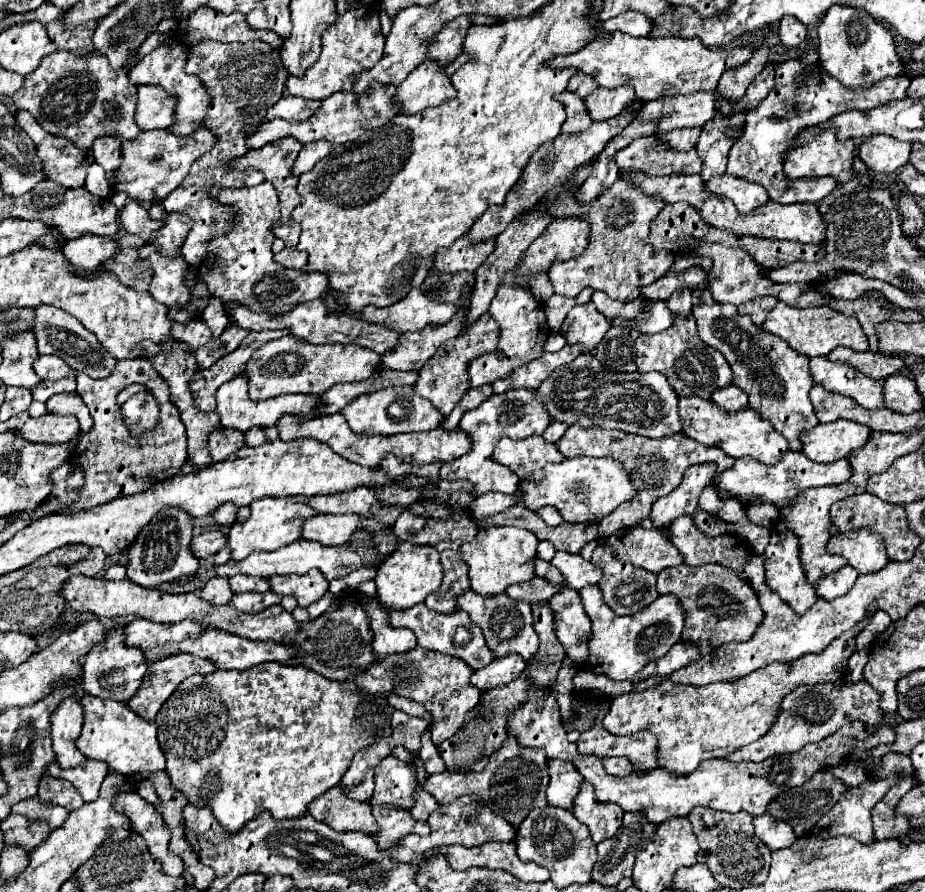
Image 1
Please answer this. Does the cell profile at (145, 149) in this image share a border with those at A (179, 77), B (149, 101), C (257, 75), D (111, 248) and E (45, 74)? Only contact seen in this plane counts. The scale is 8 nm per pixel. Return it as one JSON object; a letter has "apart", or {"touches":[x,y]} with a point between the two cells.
{"A":{"touches":[183,135]},"B":{"touches":[154,129]},"C":{"touches":[211,132]},"D":"apart","E":{"touches":[104,136]}}

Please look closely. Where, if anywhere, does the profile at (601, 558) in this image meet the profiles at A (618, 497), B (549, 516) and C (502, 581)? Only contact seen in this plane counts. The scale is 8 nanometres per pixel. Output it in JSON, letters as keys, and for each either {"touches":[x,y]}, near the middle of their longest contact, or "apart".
{"A":"apart","B":"apart","C":"apart"}

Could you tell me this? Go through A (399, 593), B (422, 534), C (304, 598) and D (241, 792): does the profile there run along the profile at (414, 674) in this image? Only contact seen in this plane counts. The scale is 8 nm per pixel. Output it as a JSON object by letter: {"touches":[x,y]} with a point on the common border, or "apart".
{"A":"apart","B":"apart","C":"apart","D":{"touches":[367,691]}}

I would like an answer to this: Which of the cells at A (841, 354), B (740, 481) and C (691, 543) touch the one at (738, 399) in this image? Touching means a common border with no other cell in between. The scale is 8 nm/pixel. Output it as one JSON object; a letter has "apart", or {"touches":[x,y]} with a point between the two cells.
{"A":"apart","B":"apart","C":"apart"}

